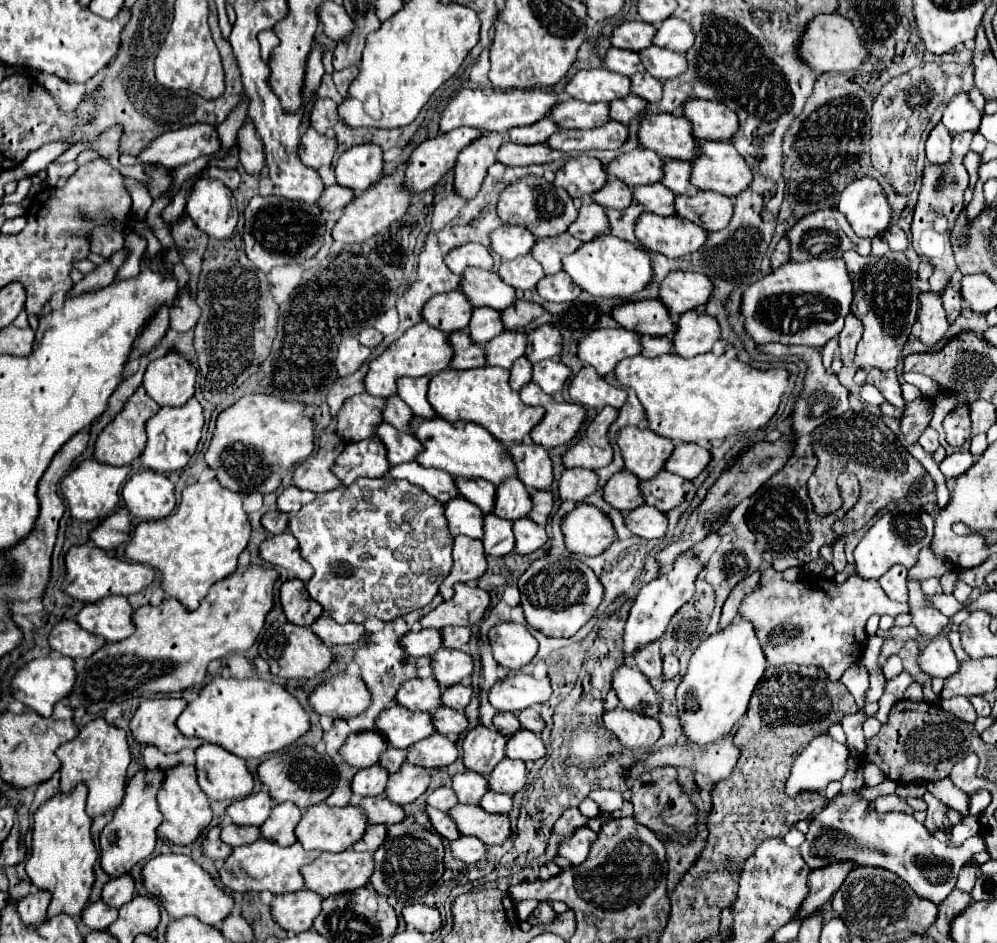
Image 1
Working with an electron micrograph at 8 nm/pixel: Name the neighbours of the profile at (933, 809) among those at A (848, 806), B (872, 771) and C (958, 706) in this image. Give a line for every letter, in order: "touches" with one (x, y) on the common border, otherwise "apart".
A: touches (927, 828)
B: apart
C: apart

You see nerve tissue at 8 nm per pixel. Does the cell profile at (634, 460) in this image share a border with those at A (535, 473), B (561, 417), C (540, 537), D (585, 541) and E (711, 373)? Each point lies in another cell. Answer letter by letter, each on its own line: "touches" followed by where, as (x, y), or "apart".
A: apart
B: apart
C: apart
D: apart
E: touches (660, 435)

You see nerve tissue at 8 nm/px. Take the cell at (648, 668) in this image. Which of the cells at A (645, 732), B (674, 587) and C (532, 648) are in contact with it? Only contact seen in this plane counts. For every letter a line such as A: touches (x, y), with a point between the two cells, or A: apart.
A: apart
B: touches (643, 648)
C: apart

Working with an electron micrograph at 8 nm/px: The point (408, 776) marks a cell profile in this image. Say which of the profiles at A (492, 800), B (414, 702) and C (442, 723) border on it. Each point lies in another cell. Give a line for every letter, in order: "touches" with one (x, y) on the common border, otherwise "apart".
A: apart
B: apart
C: apart

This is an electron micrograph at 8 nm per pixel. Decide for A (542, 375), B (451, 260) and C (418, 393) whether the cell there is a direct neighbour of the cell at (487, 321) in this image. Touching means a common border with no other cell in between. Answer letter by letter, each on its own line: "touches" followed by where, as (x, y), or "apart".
A: apart
B: apart
C: apart

